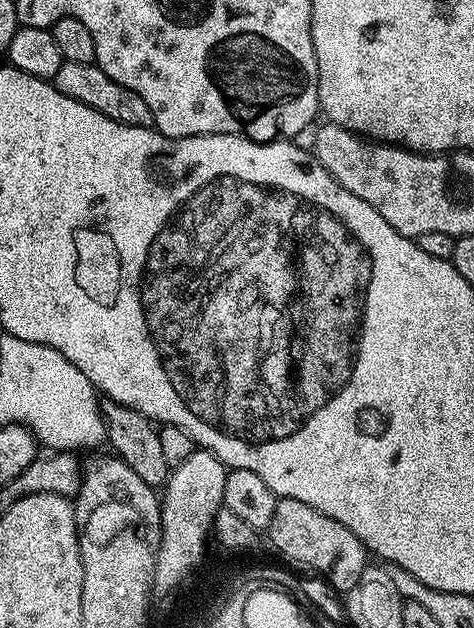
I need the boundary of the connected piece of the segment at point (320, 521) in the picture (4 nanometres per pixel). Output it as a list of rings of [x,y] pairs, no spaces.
[[[282,497],[278,500],[275,515],[271,515],[267,536],[277,548],[278,555],[290,561],[290,566],[310,569],[310,574],[324,579],[341,595],[349,593],[351,587],[359,583],[359,575],[363,575],[367,567],[364,543],[351,535],[343,523],[331,519],[331,515],[323,515],[323,511],[315,511],[315,507],[307,507],[307,503],[299,503],[299,499]]]

